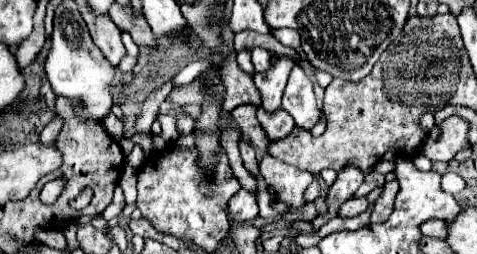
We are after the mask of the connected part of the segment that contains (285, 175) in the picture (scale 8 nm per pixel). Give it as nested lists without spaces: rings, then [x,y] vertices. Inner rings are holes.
[[[269,154],[263,156],[259,162],[261,176],[267,182],[269,194],[271,194],[271,206],[279,214],[291,214],[301,212],[305,208],[303,192],[313,182],[313,174],[307,170],[293,168],[291,164],[285,164]]]

